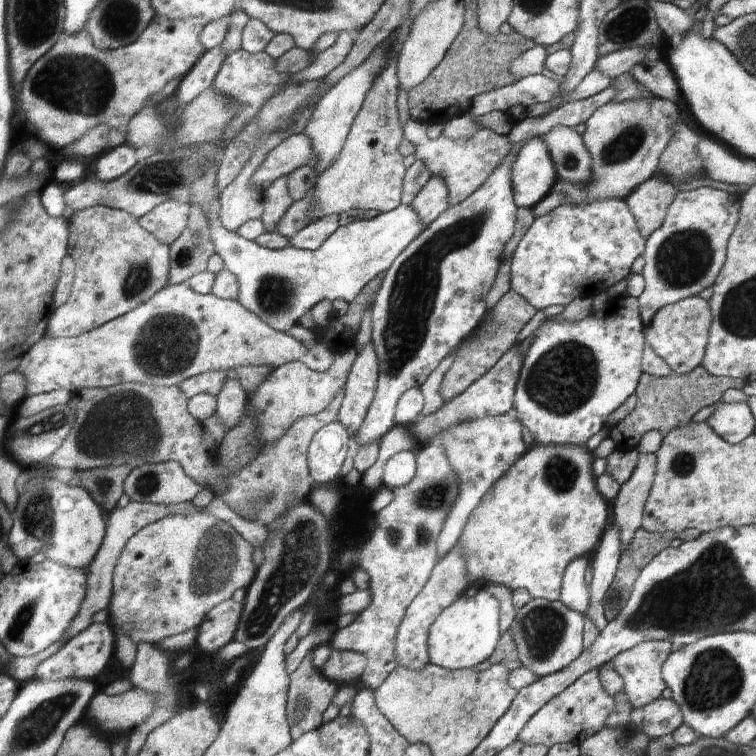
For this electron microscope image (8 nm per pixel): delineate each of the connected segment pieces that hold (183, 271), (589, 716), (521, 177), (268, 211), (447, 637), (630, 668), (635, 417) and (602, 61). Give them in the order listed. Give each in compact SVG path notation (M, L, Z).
M193 206L188 230L171 245L172 272L169 285L179 285L192 280L207 268L210 256L215 253L210 238L210 218L200 206Z
M601 667L582 674L574 684L570 684L566 690L549 700L526 722L518 740L529 745L544 745L550 748L558 743L580 744L582 740L596 734L605 726L606 719L614 714L616 708L616 702L608 696L600 682L600 672Z
M531 137L529 141L521 143L520 150L516 154L516 160L512 162L512 186L514 187L516 206L532 209L552 190L552 184L556 182L555 162L552 162L548 147L544 146L542 137Z
M287 176L279 178L278 181L271 184L264 192L264 213L260 218L266 227L266 232L276 233L276 226L282 220L282 216L293 203L290 198L288 187L286 186Z
M479 588L473 597L460 595L448 608L445 608L428 629L427 651L429 662L448 670L471 669L490 658L502 636L499 626L499 599L488 590Z
M668 640L644 641L634 648L620 653L610 662L613 669L624 680L624 692L634 709L650 705L656 698L660 698L662 692L666 690L666 683L662 678L662 664L672 651L671 642L668 642Z
M703 366L688 374L672 373L666 377L644 373L640 378L639 389L636 390L635 409L618 424L610 427L609 437L614 440L616 450L621 452L634 450L646 432L658 430L662 436L666 436L676 426L686 426L694 418L694 414L702 408L722 401L722 394L728 388L740 390L745 384L740 379L713 375Z
M648 47L618 49L596 60L596 72L606 78L614 78L628 73L631 68L646 58Z

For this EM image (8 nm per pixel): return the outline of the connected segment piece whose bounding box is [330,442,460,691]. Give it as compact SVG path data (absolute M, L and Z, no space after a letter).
M437 442L421 446L417 451L414 478L406 486L392 489L392 494L394 500L379 515L380 523L369 540L346 554L346 558L352 560L350 568L361 566L366 570L372 602L350 625L338 629L330 643L333 650L356 651L366 656L360 679L373 691L398 667L394 658L394 638L408 606L422 592L438 564L436 541L460 494L460 482L452 472L444 448Z

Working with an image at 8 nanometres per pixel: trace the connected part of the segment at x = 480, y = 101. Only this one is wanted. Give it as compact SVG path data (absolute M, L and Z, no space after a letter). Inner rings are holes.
M528 75L514 84L479 94L472 99L468 111L473 117L478 118L492 110L507 112L516 105L527 107L536 102L550 102L556 94L558 96L562 94L560 86L562 86L562 77Z

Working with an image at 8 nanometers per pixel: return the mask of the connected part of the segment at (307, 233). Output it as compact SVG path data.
M324 215L320 220L300 229L288 239L288 244L297 249L316 250L330 234L338 230L339 225L338 215Z

